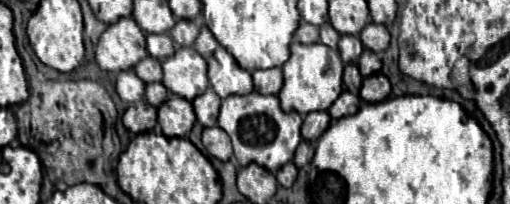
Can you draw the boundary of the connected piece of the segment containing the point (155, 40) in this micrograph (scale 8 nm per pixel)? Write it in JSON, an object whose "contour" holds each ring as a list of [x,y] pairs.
{"contour":[[[166,33],[164,35],[146,35],[146,43],[148,43],[148,53],[158,61],[164,61],[166,57],[174,55],[176,51],[172,37]]]}

